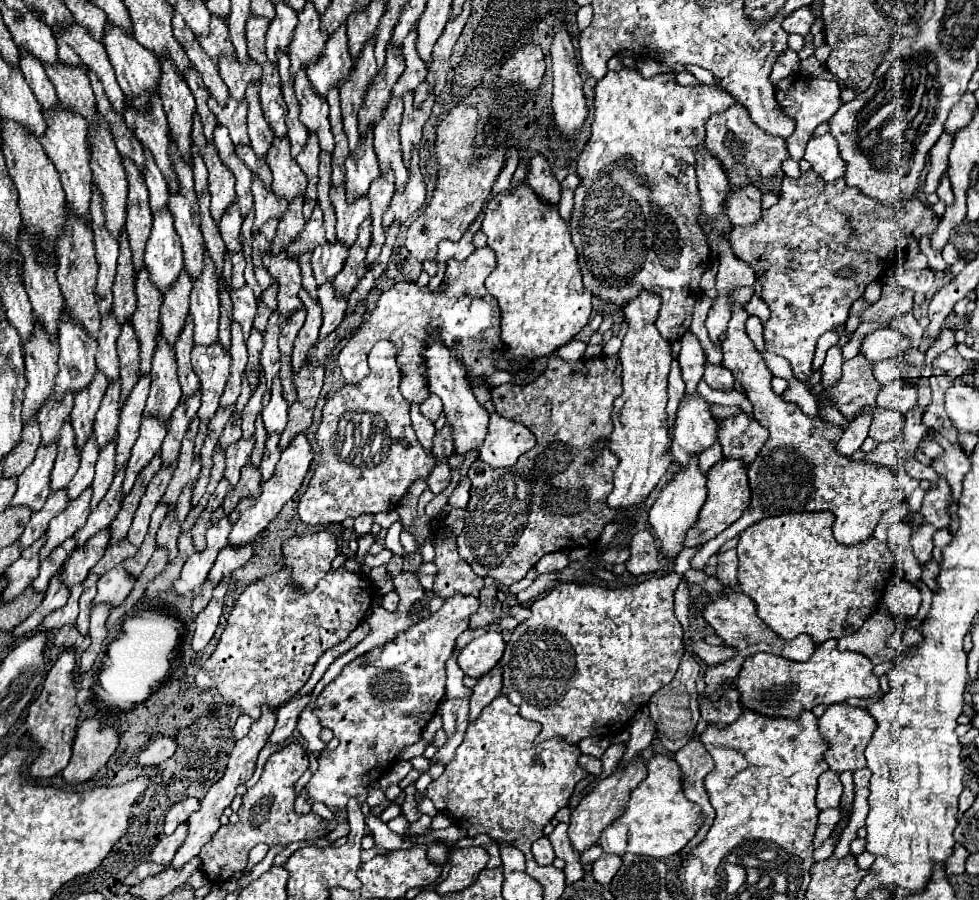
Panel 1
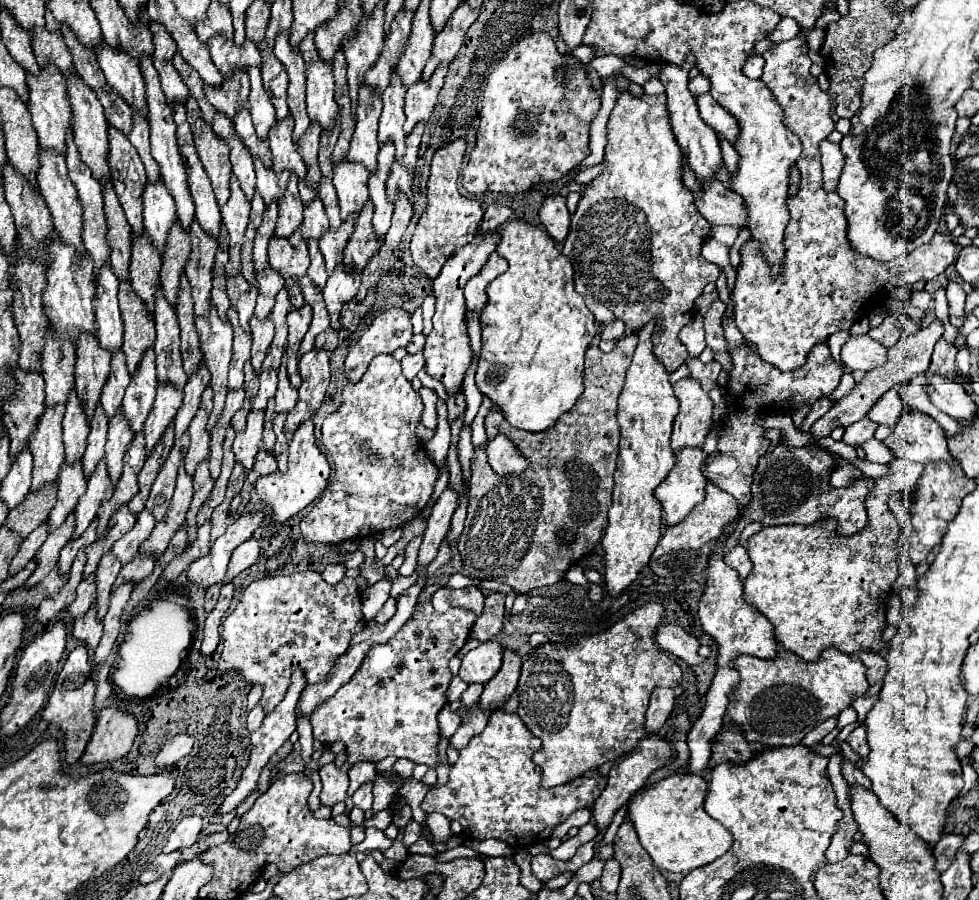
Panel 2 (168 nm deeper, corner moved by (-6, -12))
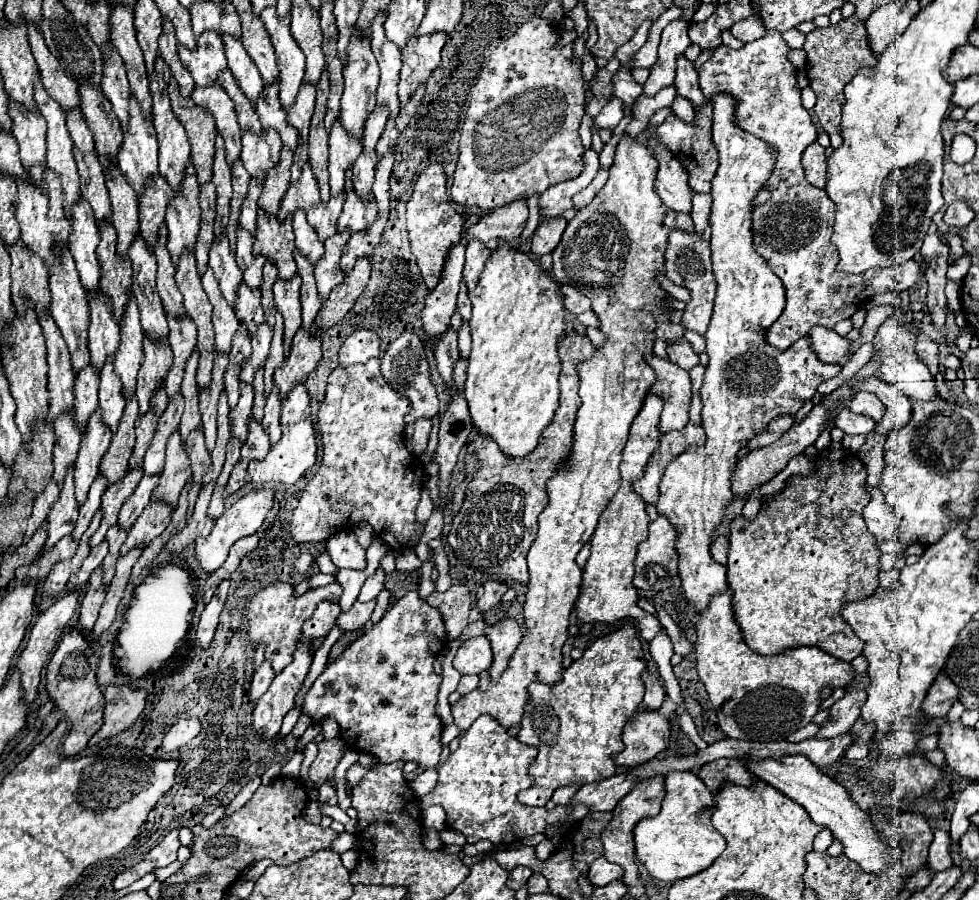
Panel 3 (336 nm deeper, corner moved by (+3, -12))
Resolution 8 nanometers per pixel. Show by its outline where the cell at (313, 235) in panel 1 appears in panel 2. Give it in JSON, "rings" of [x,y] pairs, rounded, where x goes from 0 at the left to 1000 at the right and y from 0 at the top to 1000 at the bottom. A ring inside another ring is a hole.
{"rings":[[[323,218],[315,229],[311,229],[311,244],[308,249],[298,258],[298,262],[294,264],[296,271],[304,271],[311,262],[315,264],[323,264],[327,267],[327,262],[333,258],[335,253],[335,240],[331,236],[331,227],[329,222]]]}

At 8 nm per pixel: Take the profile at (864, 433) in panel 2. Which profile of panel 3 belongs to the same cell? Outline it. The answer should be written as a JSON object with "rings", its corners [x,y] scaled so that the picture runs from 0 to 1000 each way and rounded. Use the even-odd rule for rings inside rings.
{"rings":[[[863,453],[857,458],[853,473],[863,482],[888,482],[890,478],[894,478],[894,467],[890,467],[888,462],[873,462]]]}

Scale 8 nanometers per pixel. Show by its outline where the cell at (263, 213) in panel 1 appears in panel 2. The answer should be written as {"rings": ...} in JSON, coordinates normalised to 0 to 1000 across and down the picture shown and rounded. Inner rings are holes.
{"rings":[[[259,176],[259,187],[261,187],[261,211],[268,216],[272,229],[276,229],[278,222],[286,222],[286,218],[290,216],[296,191],[288,191],[288,196],[282,196],[282,191],[278,191],[278,187],[272,187],[264,176]]]}

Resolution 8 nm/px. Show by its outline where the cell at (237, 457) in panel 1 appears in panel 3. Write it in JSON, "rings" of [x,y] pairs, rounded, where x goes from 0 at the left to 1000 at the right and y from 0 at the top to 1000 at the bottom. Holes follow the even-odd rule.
{"rings":[[[246,424],[244,431],[246,431],[246,442],[242,453],[234,458],[234,467],[236,467],[236,484],[244,491],[250,491],[254,464],[256,464],[256,451],[258,451],[258,429],[252,429]]]}

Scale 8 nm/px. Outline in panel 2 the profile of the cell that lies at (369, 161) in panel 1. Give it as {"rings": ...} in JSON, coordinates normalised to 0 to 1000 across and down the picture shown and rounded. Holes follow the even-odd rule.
{"rings":[[[372,91],[366,100],[366,120],[364,120],[364,142],[358,156],[355,178],[368,180],[376,191],[384,191],[386,173],[386,131],[390,124],[390,109],[384,100],[376,98]]]}

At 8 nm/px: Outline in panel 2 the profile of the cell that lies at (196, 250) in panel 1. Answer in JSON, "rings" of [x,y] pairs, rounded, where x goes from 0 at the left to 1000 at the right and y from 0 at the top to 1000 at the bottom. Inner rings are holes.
{"rings":[[[147,62],[147,67],[143,69],[143,78],[147,84],[147,93],[149,93],[149,107],[151,107],[151,138],[153,138],[153,160],[155,160],[155,173],[163,184],[163,193],[165,200],[170,204],[170,209],[174,211],[174,216],[180,222],[180,231],[182,231],[182,242],[186,247],[186,251],[192,256],[198,242],[198,224],[194,220],[194,211],[190,204],[190,187],[182,167],[182,158],[180,158],[180,138],[176,136],[176,120],[170,113],[170,107],[163,98],[163,89],[161,89],[161,80],[155,73],[155,67],[151,62]]]}

